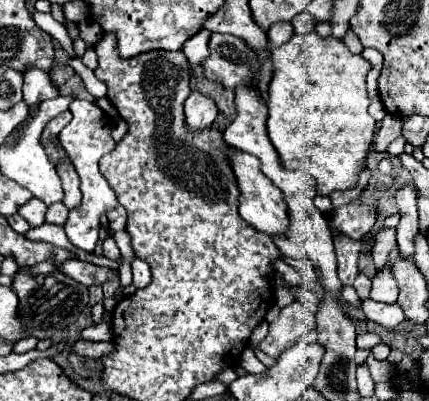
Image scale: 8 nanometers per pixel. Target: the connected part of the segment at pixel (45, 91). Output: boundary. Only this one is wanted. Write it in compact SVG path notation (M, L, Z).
M27 67L27 71L23 71L23 77L25 77L23 99L27 105L35 105L35 103L41 103L45 99L53 99L59 95L55 87L51 85L49 73L45 73L43 69Z

